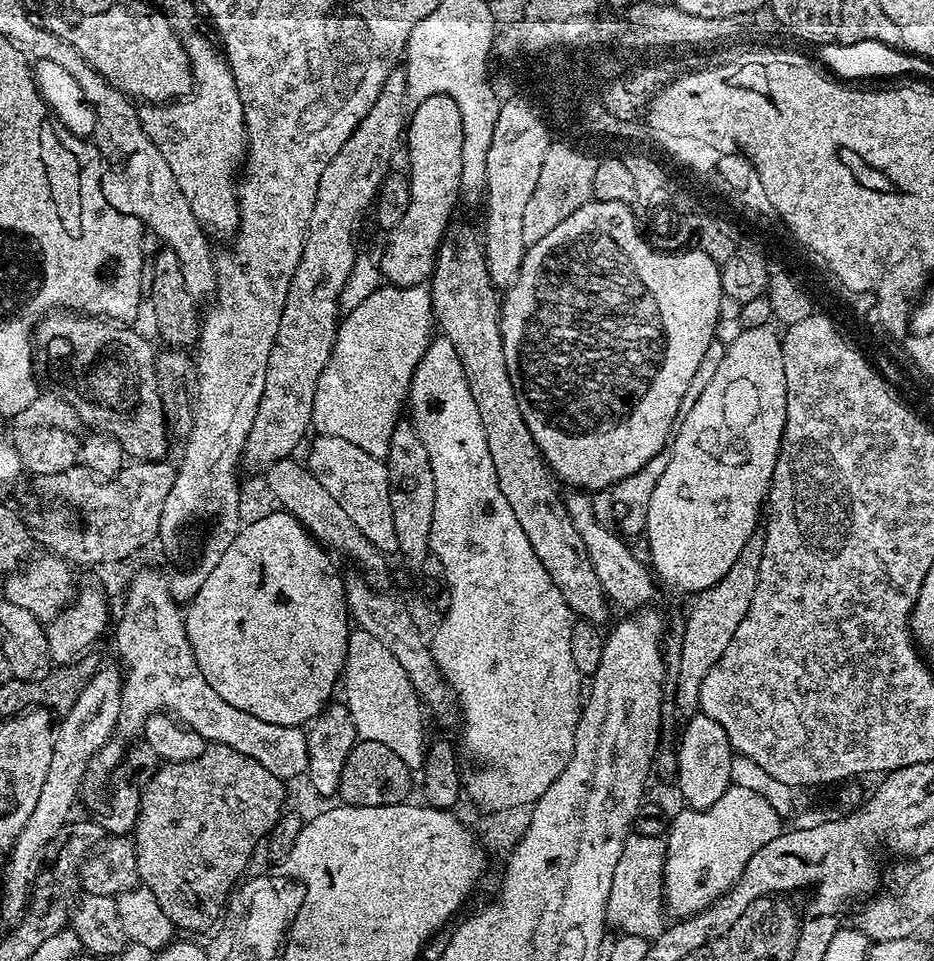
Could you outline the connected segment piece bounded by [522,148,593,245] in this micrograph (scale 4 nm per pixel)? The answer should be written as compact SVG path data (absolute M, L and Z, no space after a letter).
M555 148L549 153L544 168L544 176L534 186L534 194L530 194L530 202L526 206L526 215L522 217L522 238L525 245L538 242L538 238L546 238L562 218L574 214L574 210L581 208L593 199L592 191L588 185L592 179L592 164L584 157L576 156L564 148Z

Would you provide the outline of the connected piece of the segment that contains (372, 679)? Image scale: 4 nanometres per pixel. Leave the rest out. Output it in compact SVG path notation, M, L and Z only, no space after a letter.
M353 627L348 634L344 671L342 673L343 703L348 705L354 718L357 737L390 746L409 770L420 770L424 765L426 739L424 740L425 709L420 703L406 670L394 659L394 654L366 630Z

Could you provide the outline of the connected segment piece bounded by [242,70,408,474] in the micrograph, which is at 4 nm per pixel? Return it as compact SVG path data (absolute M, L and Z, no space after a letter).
M403 71L392 72L386 78L374 106L358 122L354 134L330 158L330 166L318 181L318 194L314 198L314 210L310 213L310 226L306 226L306 238L302 246L302 258L298 258L298 270L290 278L290 290L286 294L286 306L282 306L282 322L278 322L278 338L274 338L274 350L270 350L270 366L266 366L266 390L258 402L258 414L254 414L254 424L246 438L242 468L247 472L267 473L268 467L278 460L287 460L292 452L304 440L304 435L312 428L312 411L314 394L318 390L318 378L326 370L326 362L332 353L336 341L336 329L340 326L342 313L340 295L346 278L350 278L350 268L354 266L358 249L356 249L356 231L360 228L360 219L364 211L373 207L376 191L393 167L392 155L396 147L401 147L402 137L406 132L406 105L408 104L408 87Z

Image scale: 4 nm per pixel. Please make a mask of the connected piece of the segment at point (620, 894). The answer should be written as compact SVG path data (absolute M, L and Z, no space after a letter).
M633 831L622 846L618 866L614 866L614 882L610 882L610 898L606 906L605 921L621 933L655 938L666 927L664 903L664 863L666 840L664 836Z

